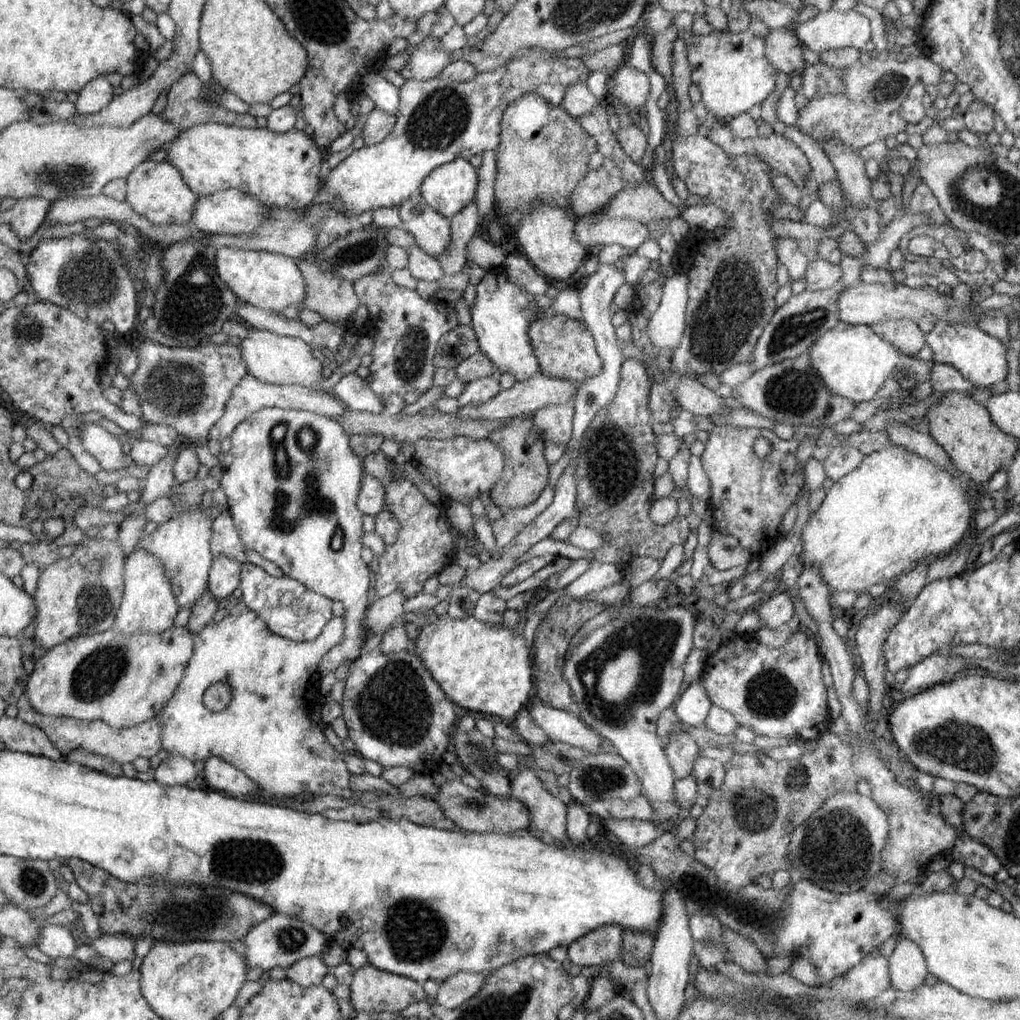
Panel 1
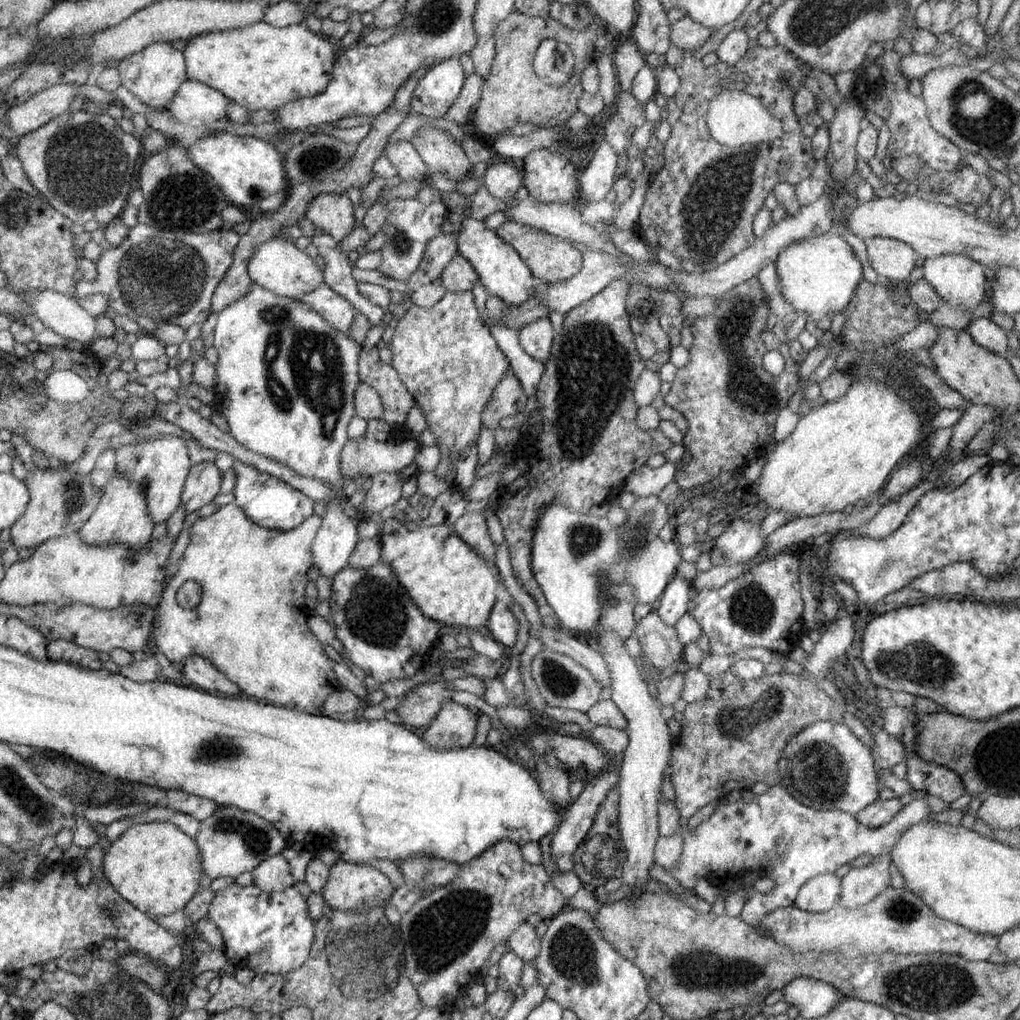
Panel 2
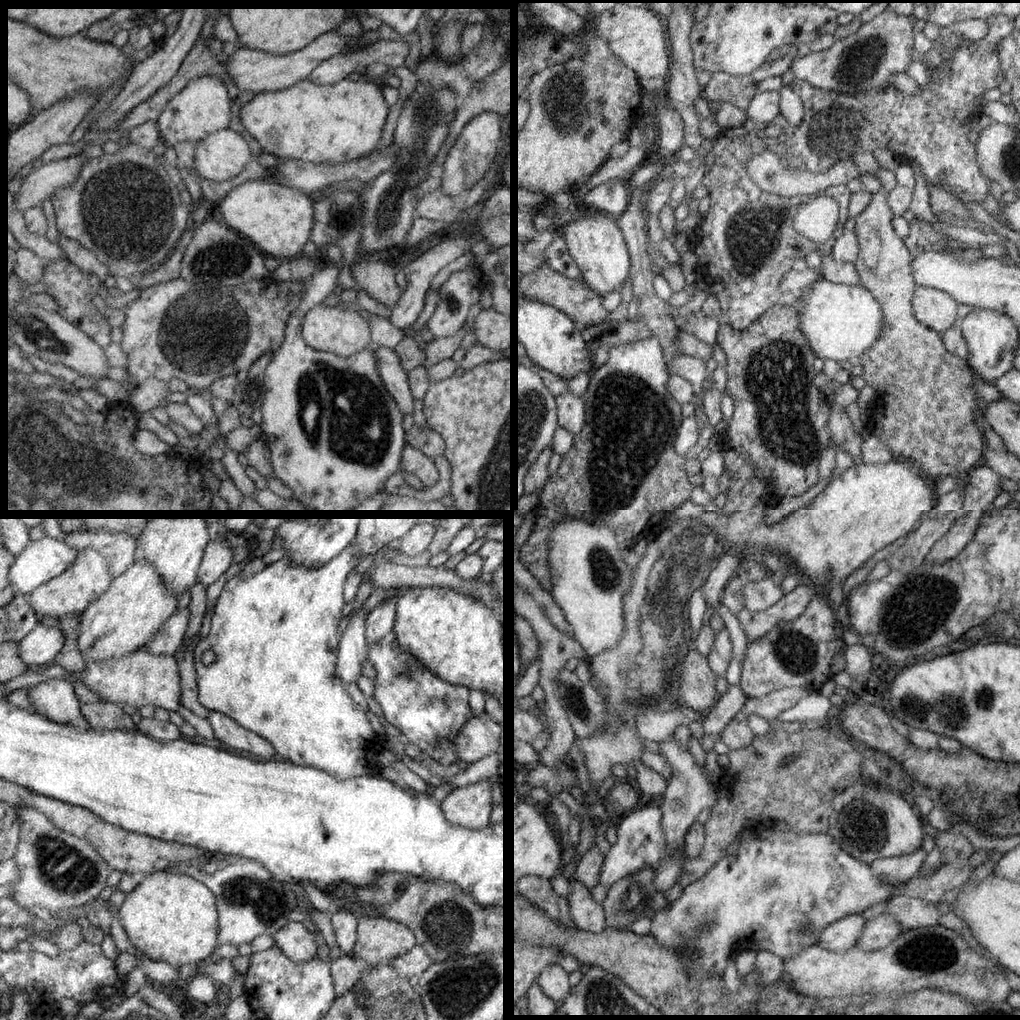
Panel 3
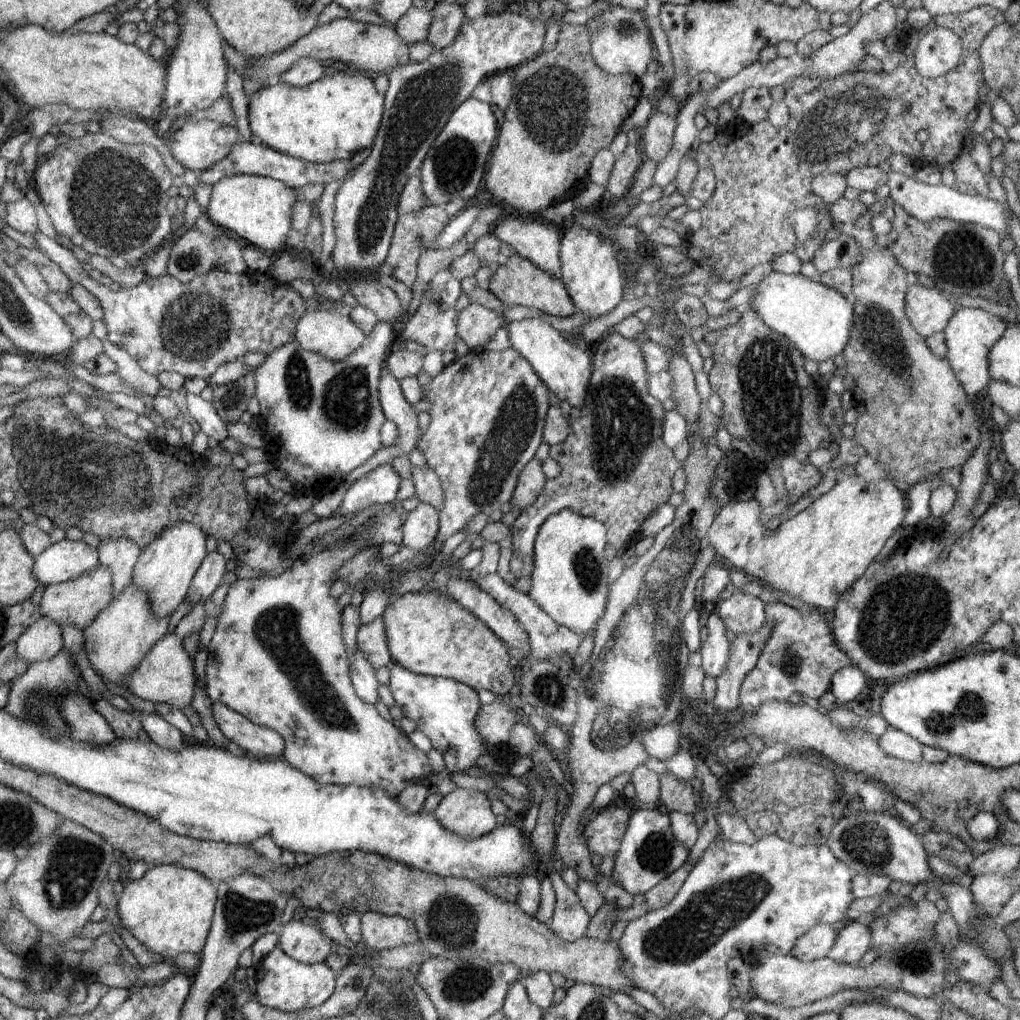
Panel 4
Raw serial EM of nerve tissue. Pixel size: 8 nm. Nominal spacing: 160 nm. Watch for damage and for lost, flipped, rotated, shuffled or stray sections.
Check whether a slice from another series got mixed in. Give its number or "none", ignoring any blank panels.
none

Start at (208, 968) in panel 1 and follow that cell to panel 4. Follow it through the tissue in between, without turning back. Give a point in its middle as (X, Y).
(171, 910)

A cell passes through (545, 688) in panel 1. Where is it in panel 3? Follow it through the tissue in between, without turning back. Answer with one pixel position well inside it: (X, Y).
(623, 478)

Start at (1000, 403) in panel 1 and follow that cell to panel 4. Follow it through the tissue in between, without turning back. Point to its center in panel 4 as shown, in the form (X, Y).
(1019, 403)

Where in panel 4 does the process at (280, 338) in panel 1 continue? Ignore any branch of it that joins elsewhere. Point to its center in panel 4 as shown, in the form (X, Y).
(336, 336)

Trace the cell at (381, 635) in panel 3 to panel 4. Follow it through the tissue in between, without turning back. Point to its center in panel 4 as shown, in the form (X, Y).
(372, 639)

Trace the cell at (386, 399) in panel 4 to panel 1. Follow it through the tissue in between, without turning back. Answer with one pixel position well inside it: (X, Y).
(250, 396)

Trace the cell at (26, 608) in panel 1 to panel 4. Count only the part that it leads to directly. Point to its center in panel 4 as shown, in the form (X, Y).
(65, 560)

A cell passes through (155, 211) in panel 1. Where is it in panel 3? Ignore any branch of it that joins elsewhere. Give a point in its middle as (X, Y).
(204, 108)

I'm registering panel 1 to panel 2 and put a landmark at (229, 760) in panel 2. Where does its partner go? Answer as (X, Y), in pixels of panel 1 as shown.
(254, 867)

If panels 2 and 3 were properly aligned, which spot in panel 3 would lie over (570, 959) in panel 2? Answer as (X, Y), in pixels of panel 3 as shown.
(609, 998)

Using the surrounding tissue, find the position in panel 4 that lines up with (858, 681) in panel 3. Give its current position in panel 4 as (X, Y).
(854, 687)

